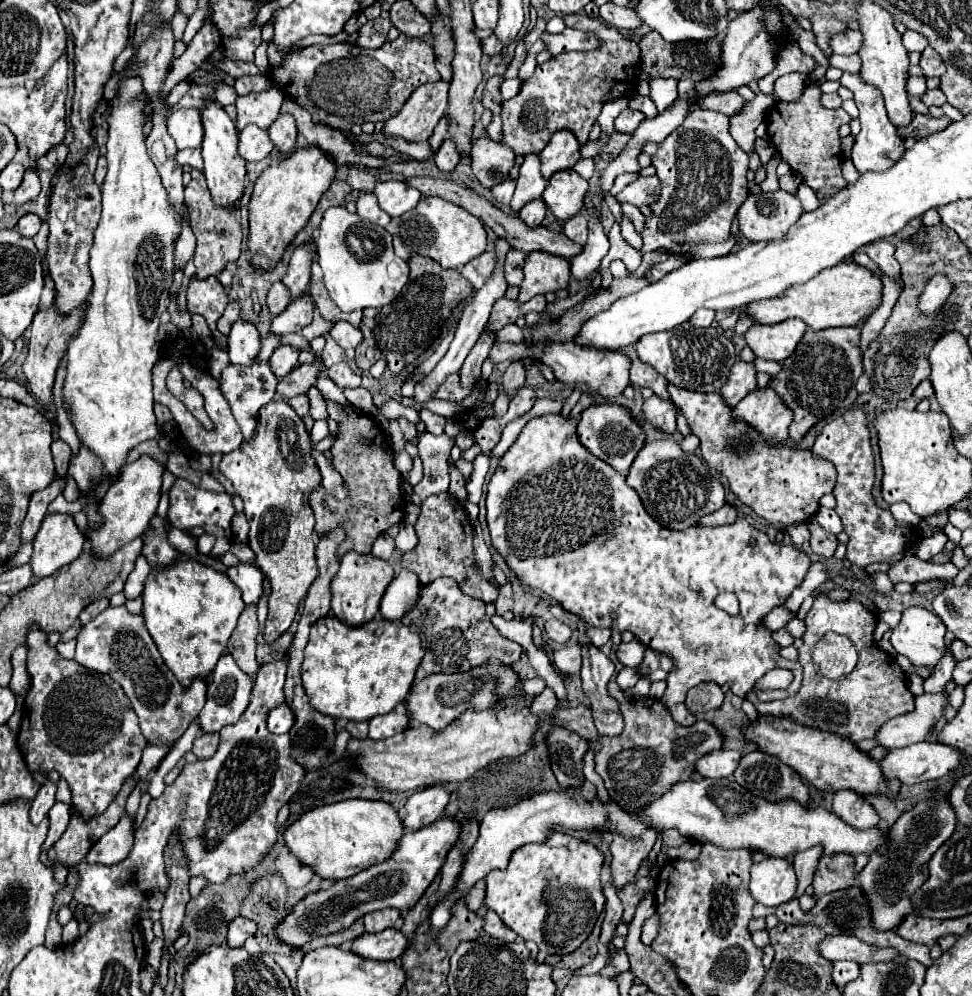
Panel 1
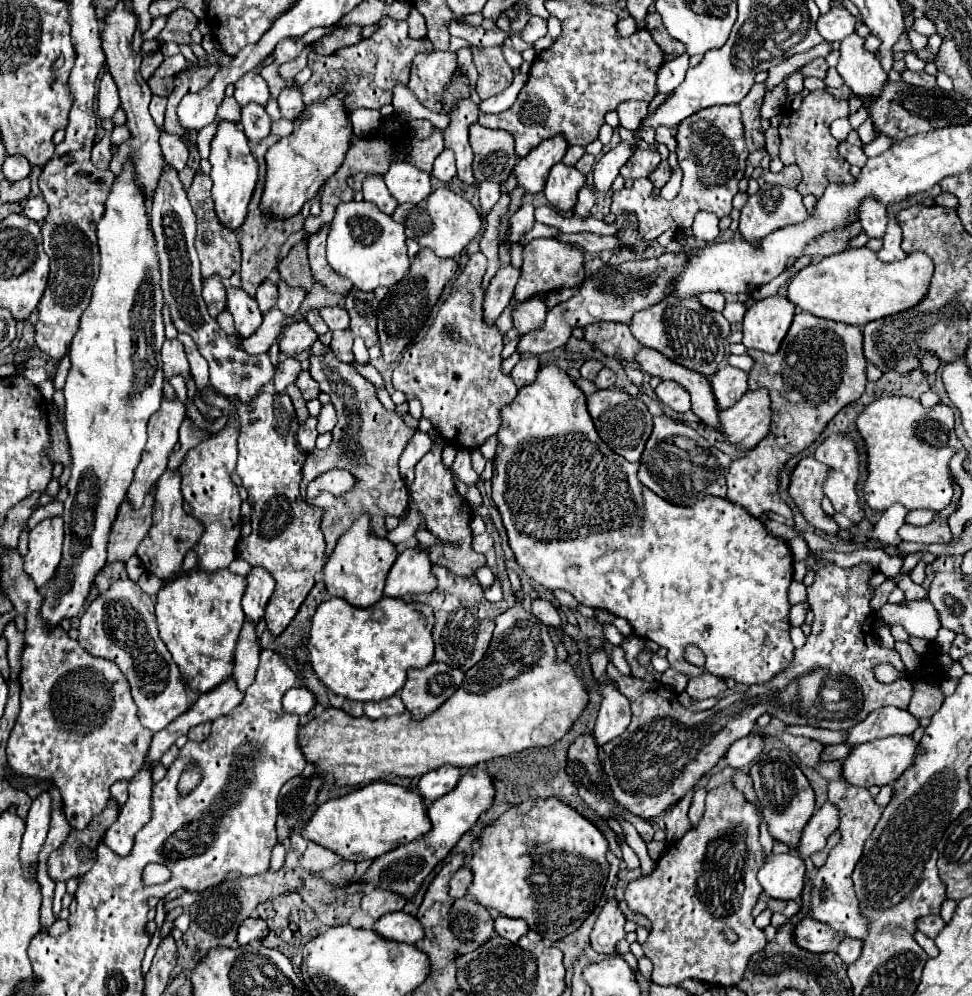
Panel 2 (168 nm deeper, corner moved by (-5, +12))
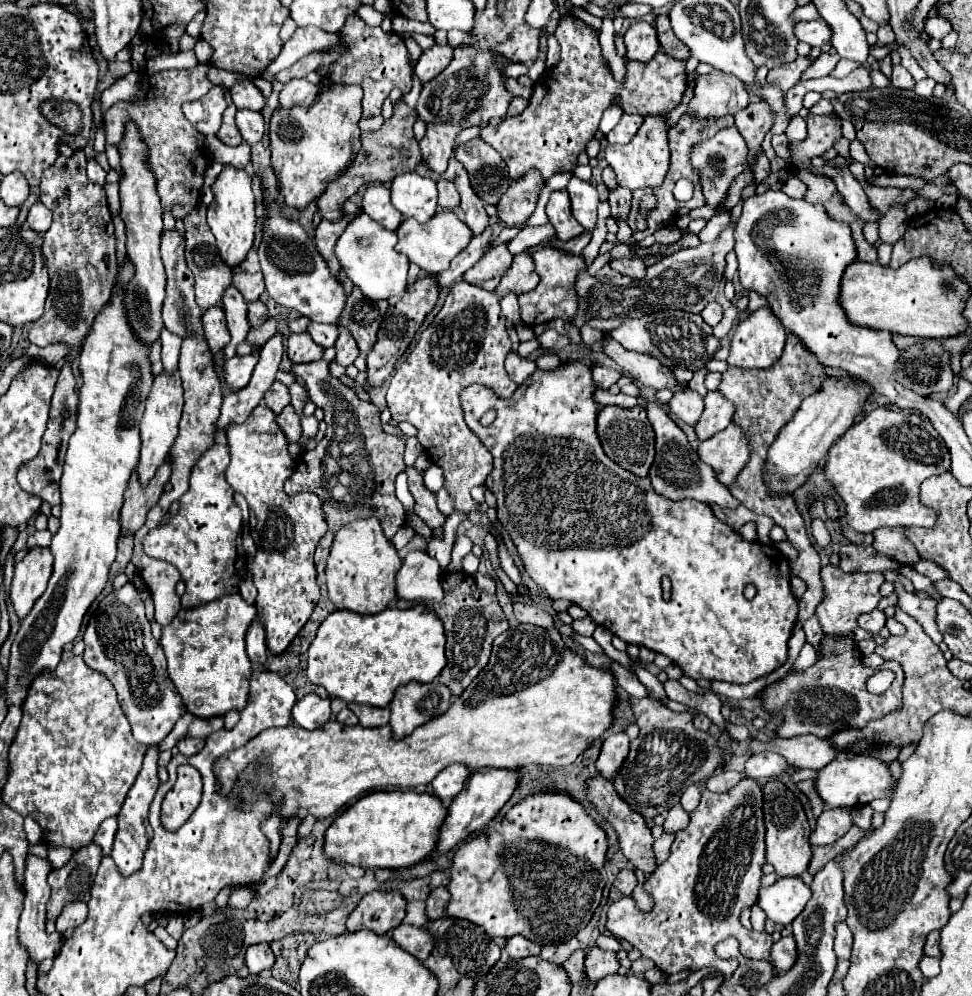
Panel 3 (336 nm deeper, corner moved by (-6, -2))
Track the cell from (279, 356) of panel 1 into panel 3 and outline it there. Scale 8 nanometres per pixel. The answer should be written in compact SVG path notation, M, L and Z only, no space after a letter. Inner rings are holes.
M304 332L304 334L290 334L286 352L288 352L290 362L294 362L294 364L302 364L302 362L314 362L314 360L320 360L324 348L318 346L318 344L310 338L310 334Z

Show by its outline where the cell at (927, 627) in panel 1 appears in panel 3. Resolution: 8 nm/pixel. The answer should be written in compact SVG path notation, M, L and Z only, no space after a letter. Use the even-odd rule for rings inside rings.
M872 610L872 612L868 612L868 614L862 614L862 616L858 618L858 624L860 624L860 628L876 634L876 632L880 632L882 626L886 624L886 616L884 616L884 612L880 612L880 610Z

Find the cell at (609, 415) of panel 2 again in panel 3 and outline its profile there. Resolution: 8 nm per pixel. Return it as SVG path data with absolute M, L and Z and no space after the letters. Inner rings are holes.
M604 406L598 412L598 438L610 460L620 464L624 470L636 476L648 476L648 470L654 462L654 430L642 406L620 408Z

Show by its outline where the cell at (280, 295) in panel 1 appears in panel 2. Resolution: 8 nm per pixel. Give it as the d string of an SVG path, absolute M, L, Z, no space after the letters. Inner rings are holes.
M269 280L261 282L261 286L257 288L257 294L255 294L255 300L259 304L259 310L263 314L267 310L271 310L277 304L277 296L279 296L279 292L277 292L277 286L273 282L269 282Z

